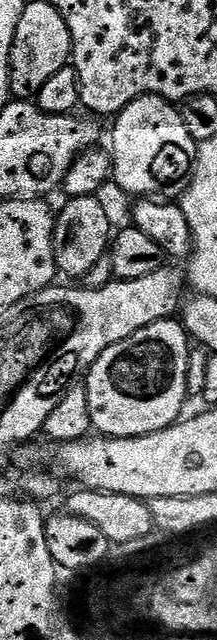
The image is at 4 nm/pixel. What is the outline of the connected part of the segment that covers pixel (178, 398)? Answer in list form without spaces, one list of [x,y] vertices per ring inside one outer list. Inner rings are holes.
[[[169,318],[156,321],[132,333],[132,337],[104,349],[104,353],[90,366],[84,379],[93,430],[112,439],[135,439],[141,435],[162,431],[179,422],[183,414],[182,406],[188,402],[186,386],[191,346],[185,327],[181,322]]]

